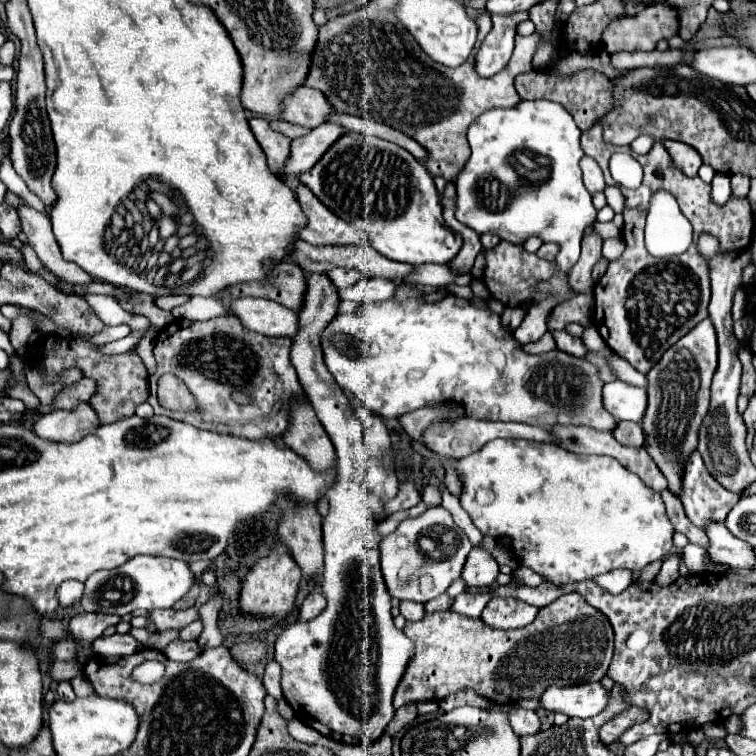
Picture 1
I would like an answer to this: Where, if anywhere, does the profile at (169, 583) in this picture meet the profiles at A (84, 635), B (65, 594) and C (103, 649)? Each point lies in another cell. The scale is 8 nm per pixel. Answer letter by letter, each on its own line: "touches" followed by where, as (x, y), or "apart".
A: touches (100, 612)
B: touches (82, 594)
C: apart

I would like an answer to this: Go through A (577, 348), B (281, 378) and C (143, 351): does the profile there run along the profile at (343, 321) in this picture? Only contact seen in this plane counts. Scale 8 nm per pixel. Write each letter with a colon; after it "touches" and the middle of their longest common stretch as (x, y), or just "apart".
A: touches (568, 353)
B: apart
C: apart

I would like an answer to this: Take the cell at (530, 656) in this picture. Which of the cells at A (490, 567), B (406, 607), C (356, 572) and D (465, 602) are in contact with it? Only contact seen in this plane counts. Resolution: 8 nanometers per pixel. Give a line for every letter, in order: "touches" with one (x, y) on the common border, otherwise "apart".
A: apart
B: touches (418, 619)
C: touches (405, 666)
D: touches (463, 615)

